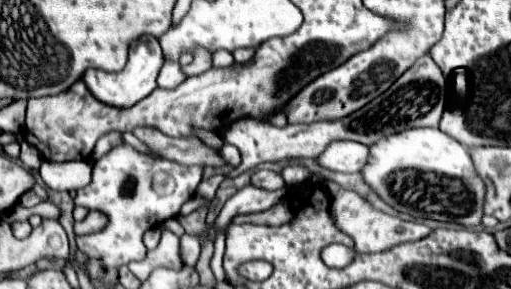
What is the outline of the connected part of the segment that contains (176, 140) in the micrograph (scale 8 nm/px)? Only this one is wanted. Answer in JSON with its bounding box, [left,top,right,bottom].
[133,127,227,169]

